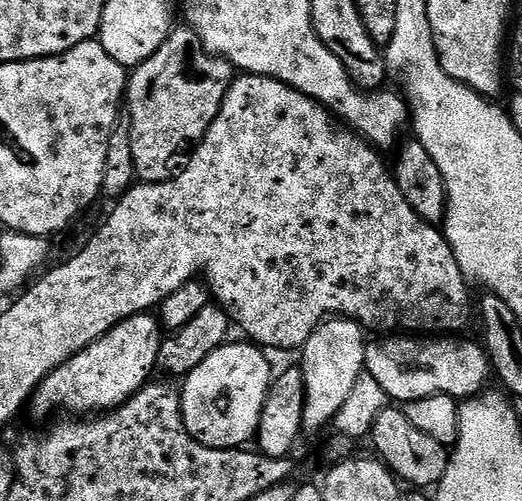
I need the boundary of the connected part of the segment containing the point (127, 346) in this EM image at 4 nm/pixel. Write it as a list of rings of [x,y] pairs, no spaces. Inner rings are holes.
[[[156,313],[136,314],[123,320],[118,326],[107,331],[99,340],[95,340],[87,348],[83,348],[83,352],[79,352],[74,358],[64,362],[58,370],[52,370],[33,394],[31,410],[32,406],[37,414],[49,414],[52,410],[85,410],[81,412],[116,410],[154,377],[162,337],[163,327]]]

